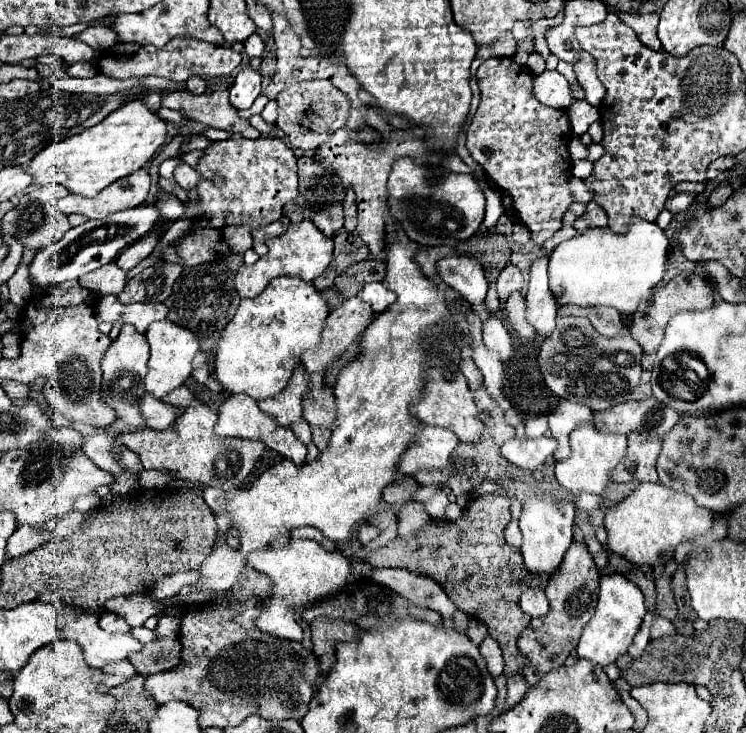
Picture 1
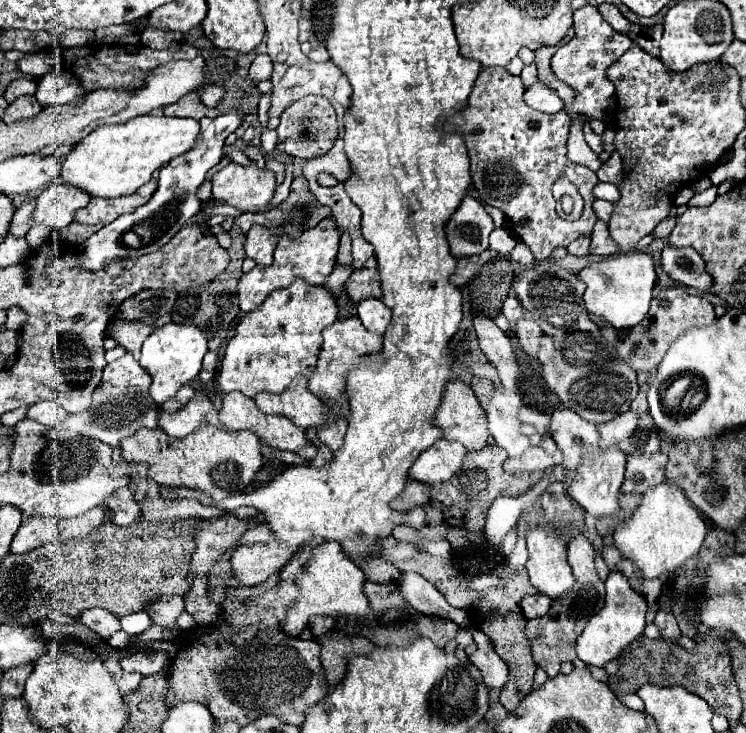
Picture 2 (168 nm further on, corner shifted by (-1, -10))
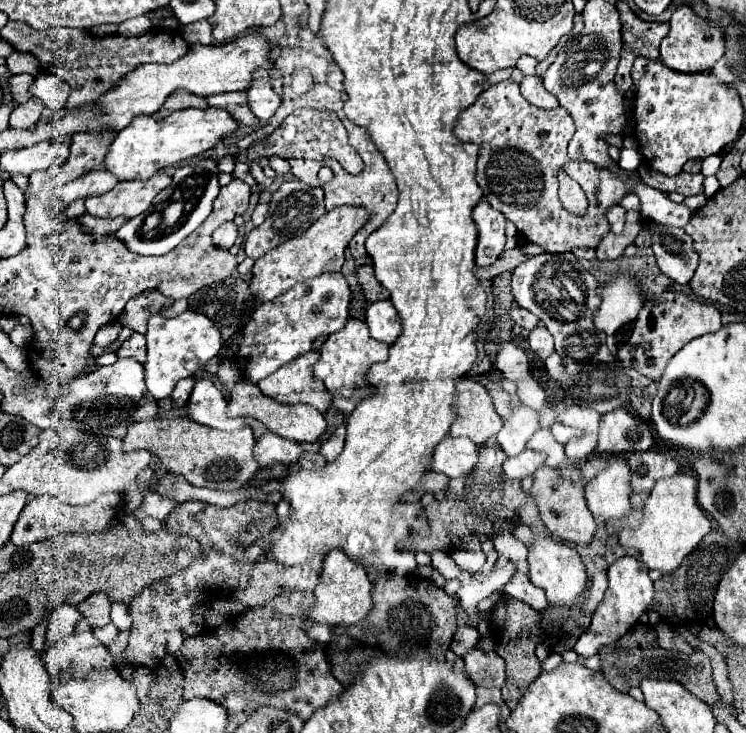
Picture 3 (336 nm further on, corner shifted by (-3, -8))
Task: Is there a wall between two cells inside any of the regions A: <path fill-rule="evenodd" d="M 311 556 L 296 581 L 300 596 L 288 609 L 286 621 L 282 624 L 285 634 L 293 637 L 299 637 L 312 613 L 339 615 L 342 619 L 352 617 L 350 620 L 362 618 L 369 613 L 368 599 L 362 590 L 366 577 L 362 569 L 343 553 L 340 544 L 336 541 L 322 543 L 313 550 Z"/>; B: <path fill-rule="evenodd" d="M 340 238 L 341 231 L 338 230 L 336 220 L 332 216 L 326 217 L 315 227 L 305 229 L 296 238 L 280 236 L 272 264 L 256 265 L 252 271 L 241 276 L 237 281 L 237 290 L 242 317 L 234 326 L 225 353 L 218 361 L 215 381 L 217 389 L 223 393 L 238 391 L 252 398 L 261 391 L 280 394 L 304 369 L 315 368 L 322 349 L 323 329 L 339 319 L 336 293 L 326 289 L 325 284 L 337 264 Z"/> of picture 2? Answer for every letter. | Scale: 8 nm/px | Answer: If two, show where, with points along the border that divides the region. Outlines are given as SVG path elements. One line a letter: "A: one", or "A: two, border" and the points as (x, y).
A: one
B: two, border (324, 285), (312, 284), (298, 277), (287, 286), (274, 290), (256, 308), (242, 314)

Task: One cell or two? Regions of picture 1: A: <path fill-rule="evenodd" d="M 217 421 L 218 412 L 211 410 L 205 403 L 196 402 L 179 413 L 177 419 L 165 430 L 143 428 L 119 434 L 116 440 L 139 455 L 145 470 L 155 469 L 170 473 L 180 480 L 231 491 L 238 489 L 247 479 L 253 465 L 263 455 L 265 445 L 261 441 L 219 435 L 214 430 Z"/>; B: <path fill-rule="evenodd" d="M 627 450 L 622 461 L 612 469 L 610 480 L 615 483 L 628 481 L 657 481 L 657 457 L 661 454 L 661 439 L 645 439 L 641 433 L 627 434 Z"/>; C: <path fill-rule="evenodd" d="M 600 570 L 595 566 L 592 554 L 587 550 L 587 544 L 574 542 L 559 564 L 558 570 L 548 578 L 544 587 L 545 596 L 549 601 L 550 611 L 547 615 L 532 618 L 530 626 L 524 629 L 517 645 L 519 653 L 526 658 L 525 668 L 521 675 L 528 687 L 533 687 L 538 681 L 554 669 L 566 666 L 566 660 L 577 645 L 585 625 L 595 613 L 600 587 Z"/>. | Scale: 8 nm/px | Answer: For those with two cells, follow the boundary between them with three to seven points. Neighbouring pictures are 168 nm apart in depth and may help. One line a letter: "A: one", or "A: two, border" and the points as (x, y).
A: one
B: one
C: one

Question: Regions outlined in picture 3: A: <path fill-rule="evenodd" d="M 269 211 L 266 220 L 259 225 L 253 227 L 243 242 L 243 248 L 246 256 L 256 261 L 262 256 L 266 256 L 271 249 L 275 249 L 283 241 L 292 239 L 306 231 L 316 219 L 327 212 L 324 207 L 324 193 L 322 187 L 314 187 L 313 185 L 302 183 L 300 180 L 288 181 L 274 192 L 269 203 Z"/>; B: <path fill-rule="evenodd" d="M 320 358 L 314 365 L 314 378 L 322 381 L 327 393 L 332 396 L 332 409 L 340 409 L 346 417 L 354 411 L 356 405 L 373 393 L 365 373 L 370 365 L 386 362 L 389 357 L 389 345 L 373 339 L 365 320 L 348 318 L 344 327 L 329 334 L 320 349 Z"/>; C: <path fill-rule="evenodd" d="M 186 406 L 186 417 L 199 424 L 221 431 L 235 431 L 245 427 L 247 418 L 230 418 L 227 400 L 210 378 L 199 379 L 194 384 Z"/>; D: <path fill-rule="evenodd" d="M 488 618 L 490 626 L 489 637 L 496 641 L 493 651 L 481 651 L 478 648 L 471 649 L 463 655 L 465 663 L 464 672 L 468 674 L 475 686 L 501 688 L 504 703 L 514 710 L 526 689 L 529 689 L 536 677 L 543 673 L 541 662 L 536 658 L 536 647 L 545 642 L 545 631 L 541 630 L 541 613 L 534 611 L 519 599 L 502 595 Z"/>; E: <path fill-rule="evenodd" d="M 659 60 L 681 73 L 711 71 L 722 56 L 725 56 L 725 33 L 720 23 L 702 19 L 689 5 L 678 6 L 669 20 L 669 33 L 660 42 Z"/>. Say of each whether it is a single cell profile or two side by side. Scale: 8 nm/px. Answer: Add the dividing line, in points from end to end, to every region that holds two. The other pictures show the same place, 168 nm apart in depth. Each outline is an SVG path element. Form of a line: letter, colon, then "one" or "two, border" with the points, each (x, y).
A: one
B: one
C: one
D: two, border (493, 651), (502, 659), (505, 665), (505, 679), (501, 688)
E: one

